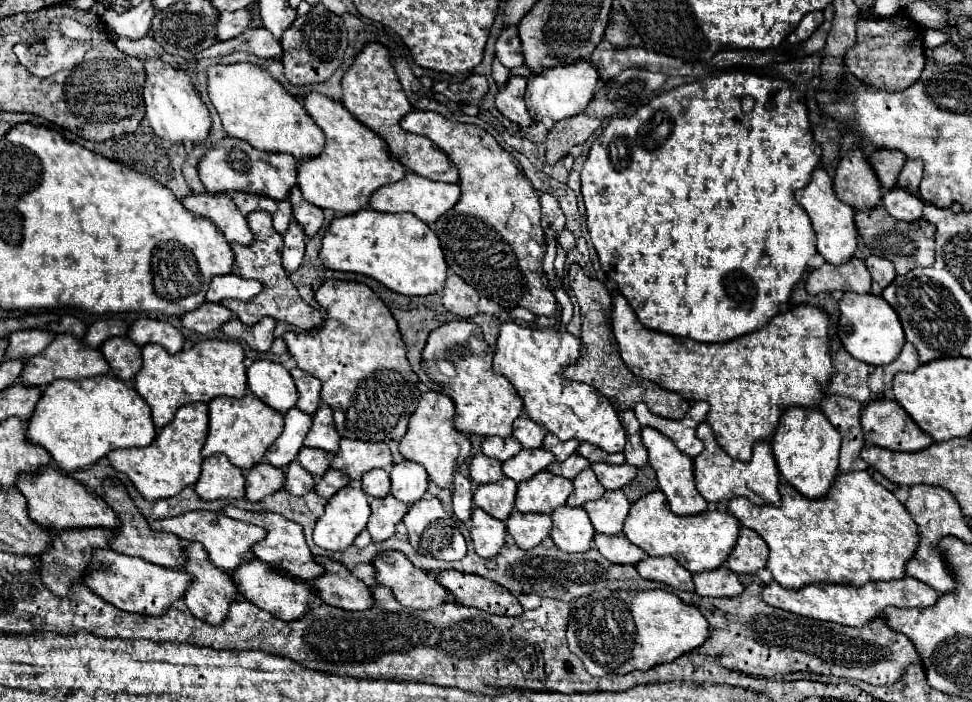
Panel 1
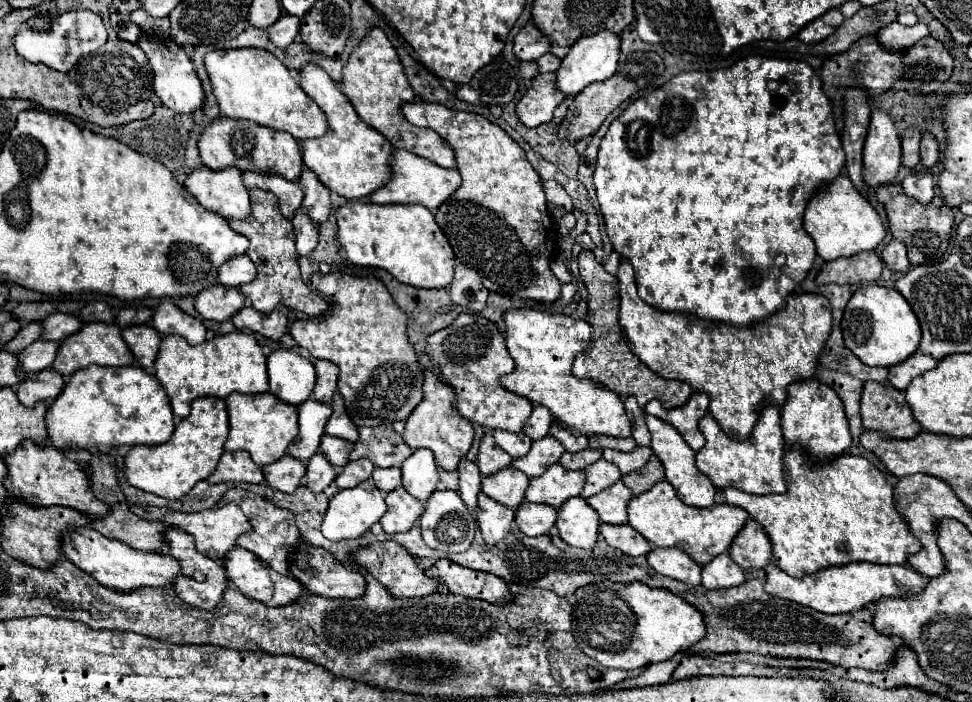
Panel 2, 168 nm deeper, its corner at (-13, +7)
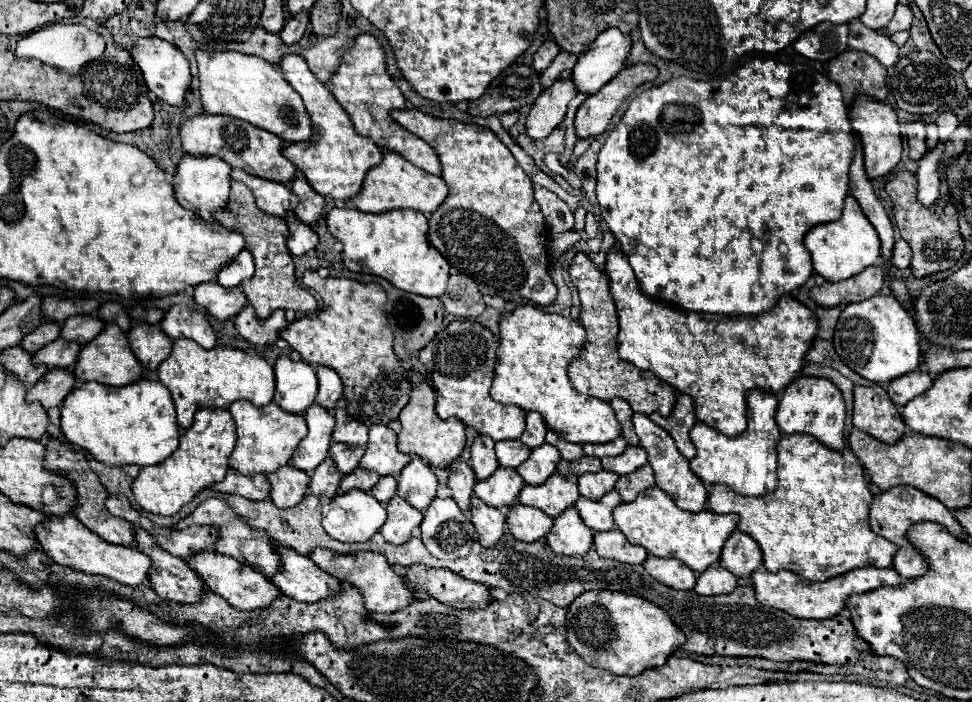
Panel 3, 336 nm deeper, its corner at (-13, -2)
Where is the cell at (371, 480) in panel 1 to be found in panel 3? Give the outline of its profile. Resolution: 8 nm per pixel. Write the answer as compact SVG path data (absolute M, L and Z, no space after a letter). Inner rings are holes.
M382 476L378 480L378 484L372 488L372 496L376 500L380 500L382 504L386 504L386 502L390 502L392 496L396 496L396 490L398 490L396 478L394 476Z

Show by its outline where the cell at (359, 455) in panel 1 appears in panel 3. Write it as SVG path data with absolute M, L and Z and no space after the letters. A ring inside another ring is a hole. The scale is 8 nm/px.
M386 424L370 426L368 448L360 460L360 468L374 470L380 476L396 476L412 460L410 454L402 454L396 448L396 434Z

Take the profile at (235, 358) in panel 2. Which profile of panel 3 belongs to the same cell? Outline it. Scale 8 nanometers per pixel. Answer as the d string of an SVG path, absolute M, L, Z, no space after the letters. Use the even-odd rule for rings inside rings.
M178 338L174 342L170 356L158 368L158 376L172 394L178 424L182 428L190 428L198 408L228 408L240 398L262 408L270 404L274 396L274 370L262 356L248 356L228 346L206 350L188 338Z

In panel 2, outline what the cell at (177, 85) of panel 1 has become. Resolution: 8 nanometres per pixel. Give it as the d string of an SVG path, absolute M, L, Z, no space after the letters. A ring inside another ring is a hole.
M140 33L138 47L146 53L146 57L150 61L150 67L154 73L152 87L166 107L170 107L176 113L194 113L196 109L200 109L204 105L202 83L194 71L190 57L186 55L184 47L174 45L172 41L168 41L168 37L156 37L156 35L148 35L148 33Z

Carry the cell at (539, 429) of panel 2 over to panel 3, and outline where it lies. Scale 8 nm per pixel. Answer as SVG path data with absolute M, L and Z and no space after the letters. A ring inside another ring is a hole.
M528 412L528 416L526 416L526 430L520 436L520 440L528 448L536 448L536 446L542 446L544 444L546 432L548 432L548 428L546 428L542 416L538 412Z

